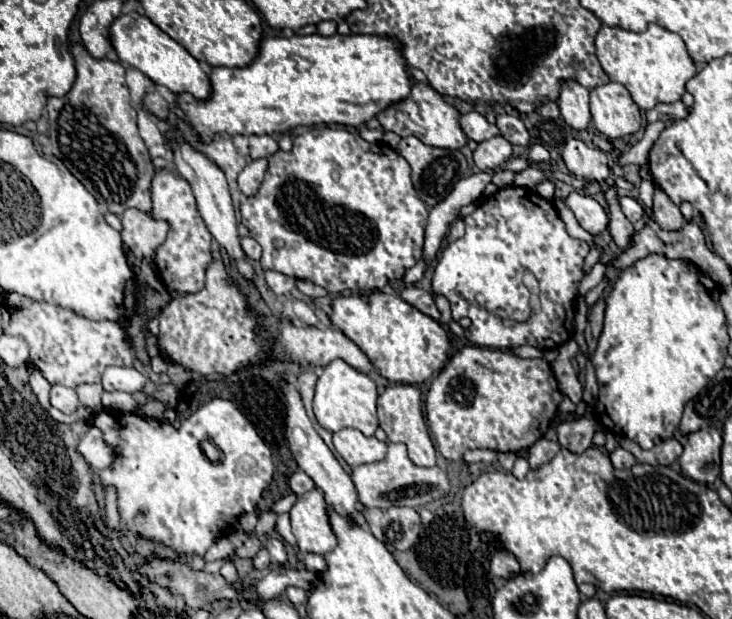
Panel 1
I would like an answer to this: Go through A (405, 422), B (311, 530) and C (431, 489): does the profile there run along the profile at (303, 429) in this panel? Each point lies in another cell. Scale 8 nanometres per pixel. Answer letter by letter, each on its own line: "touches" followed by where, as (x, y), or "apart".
A: apart
B: touches (322, 494)
C: touches (356, 489)

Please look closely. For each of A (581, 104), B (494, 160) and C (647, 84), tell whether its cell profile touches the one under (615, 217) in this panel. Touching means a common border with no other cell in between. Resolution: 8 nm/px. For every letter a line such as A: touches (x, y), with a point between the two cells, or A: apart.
A: apart
B: apart
C: apart

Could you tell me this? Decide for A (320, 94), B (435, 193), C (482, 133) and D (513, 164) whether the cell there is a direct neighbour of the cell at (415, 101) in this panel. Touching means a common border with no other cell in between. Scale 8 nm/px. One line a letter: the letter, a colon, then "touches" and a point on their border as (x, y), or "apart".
A: touches (398, 100)
B: touches (429, 145)
C: touches (460, 126)
D: apart

